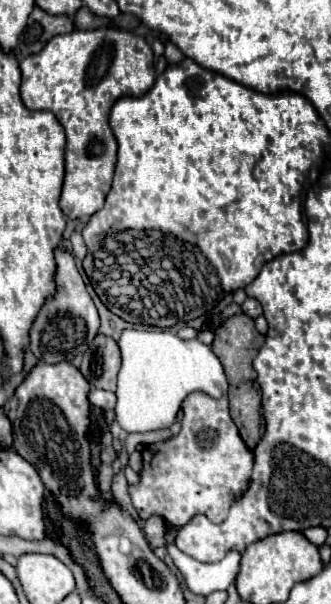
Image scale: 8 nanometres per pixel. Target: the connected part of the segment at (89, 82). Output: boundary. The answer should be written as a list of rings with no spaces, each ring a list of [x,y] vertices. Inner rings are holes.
[[[73,30],[71,34],[51,38],[39,54],[21,60],[21,74],[21,98],[25,106],[29,110],[53,112],[65,128],[67,148],[61,210],[69,218],[91,216],[103,206],[117,162],[117,140],[109,128],[111,106],[123,96],[147,94],[155,82],[153,50],[141,36],[125,30]]]

